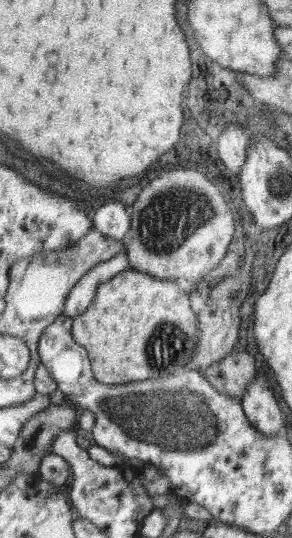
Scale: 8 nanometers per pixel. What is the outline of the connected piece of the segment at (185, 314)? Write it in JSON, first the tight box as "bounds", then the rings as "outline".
{"bounds":[73,269,200,387],"outline":[[[129,269],[115,275],[109,282],[98,286],[95,300],[92,301],[90,307],[84,313],[78,315],[78,317],[73,318],[73,336],[80,345],[85,346],[89,350],[93,372],[97,380],[105,384],[113,384],[116,387],[120,387],[122,384],[128,384],[130,382],[152,380],[152,377],[160,377],[160,375],[169,377],[173,374],[184,372],[184,367],[190,363],[190,359],[192,359],[192,355],[196,351],[198,341],[200,341],[198,315],[198,313],[194,313],[194,309],[190,305],[190,294],[185,283],[177,280],[161,280],[148,272],[139,273],[136,270],[132,271]]]}

